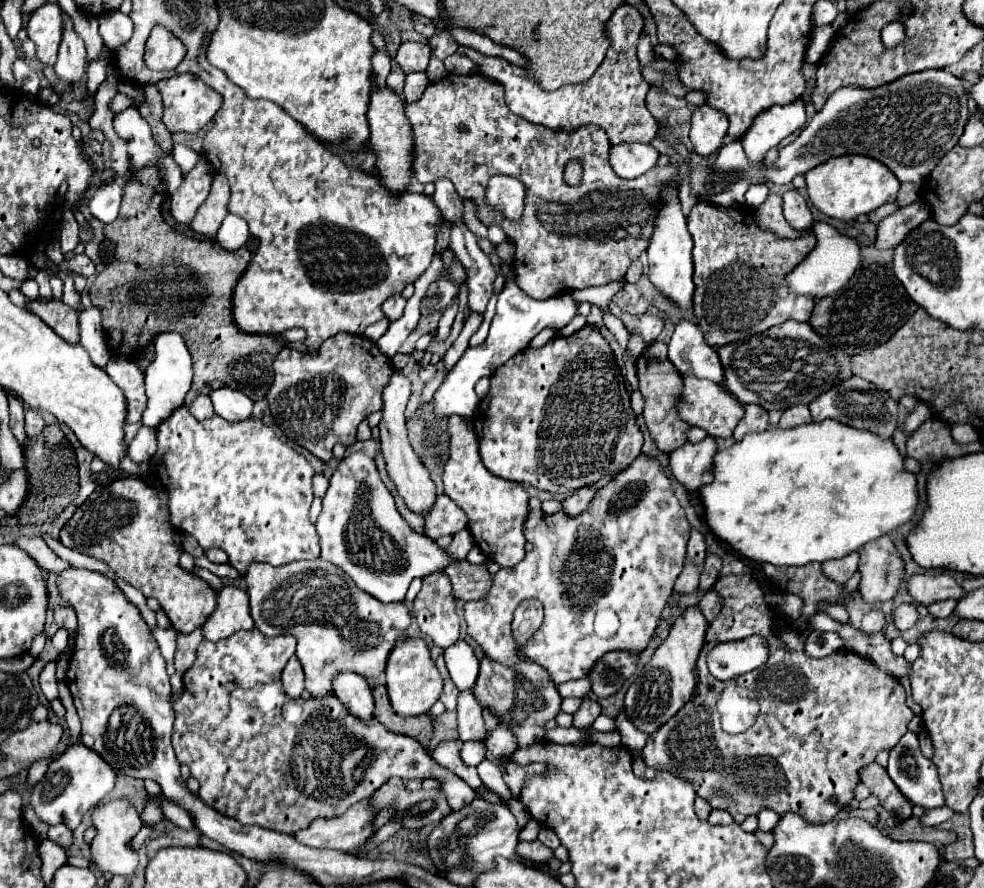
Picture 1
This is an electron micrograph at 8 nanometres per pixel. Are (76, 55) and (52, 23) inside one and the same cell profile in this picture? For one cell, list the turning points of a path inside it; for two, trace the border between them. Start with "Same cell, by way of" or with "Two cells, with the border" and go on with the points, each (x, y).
Two cells, with the border (54, 66), (58, 58), (60, 43), (63, 39), (63, 14)

